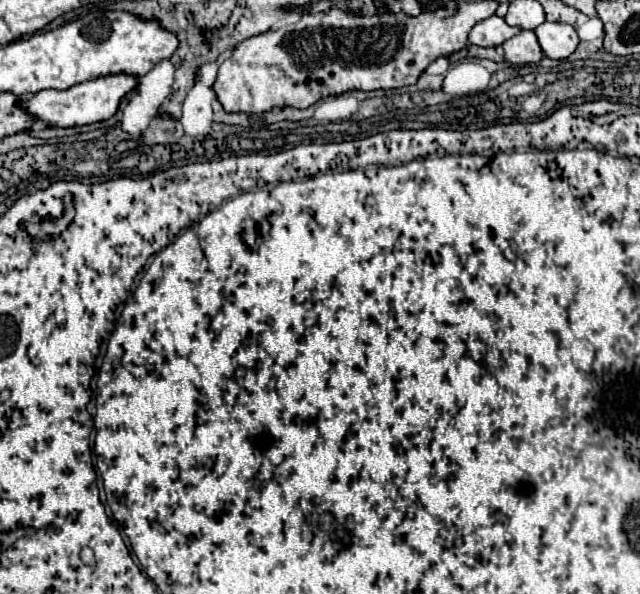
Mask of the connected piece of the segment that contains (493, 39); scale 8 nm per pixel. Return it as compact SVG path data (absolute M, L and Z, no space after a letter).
M489 16L489 18L485 18L485 20L481 20L473 26L473 30L469 32L469 44L499 46L499 44L503 44L505 40L513 38L519 32L521 32L521 28L509 26L503 18Z

